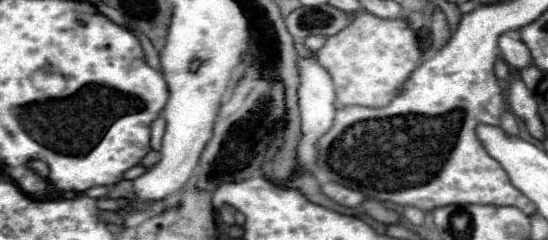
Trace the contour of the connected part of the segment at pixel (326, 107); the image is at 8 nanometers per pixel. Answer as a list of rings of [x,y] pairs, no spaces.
[[[309,53],[307,57],[297,59],[297,69],[299,69],[299,111],[303,119],[303,137],[299,143],[299,163],[309,165],[315,159],[315,141],[331,127],[335,119],[335,91],[333,91],[333,81],[329,79],[329,71],[317,63],[317,55]]]

